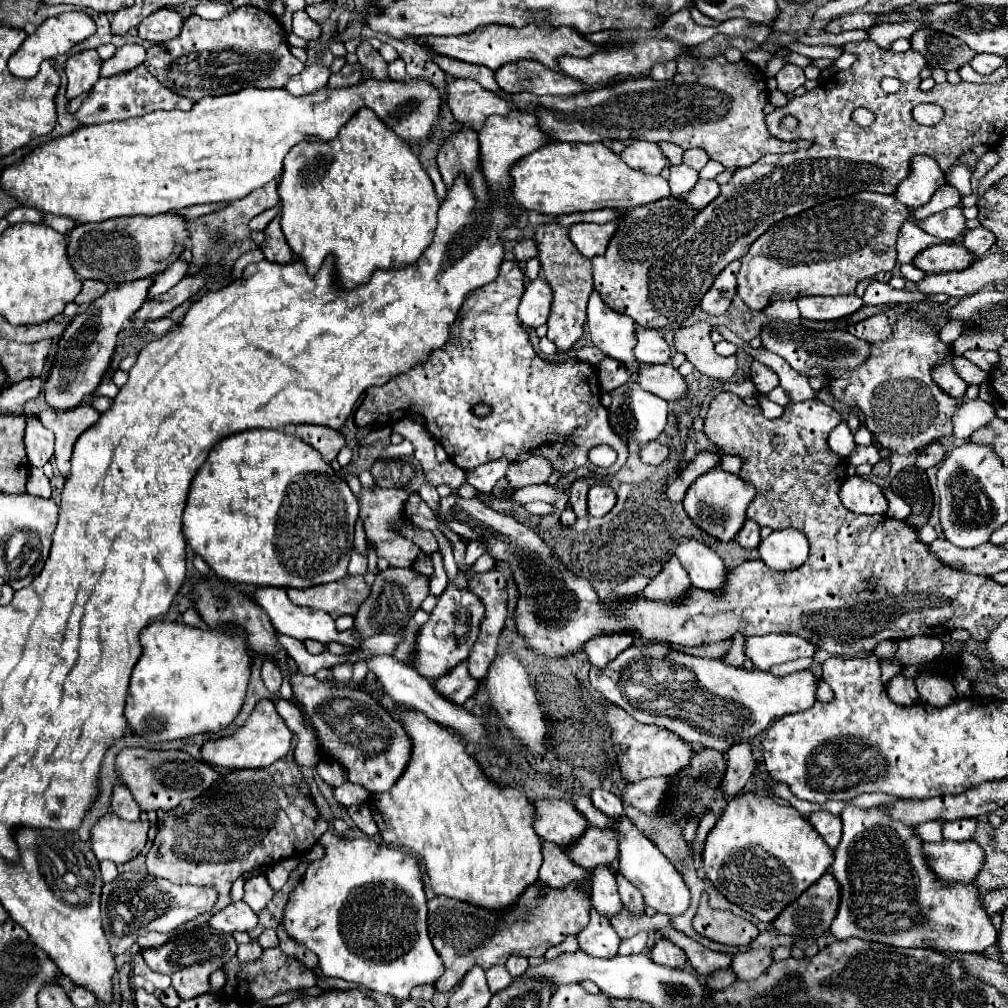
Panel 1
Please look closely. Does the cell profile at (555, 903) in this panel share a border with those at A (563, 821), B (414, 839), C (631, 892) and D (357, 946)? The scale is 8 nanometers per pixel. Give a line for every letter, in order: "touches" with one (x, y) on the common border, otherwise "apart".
A: apart
B: touches (483, 905)
C: apart
D: touches (432, 944)

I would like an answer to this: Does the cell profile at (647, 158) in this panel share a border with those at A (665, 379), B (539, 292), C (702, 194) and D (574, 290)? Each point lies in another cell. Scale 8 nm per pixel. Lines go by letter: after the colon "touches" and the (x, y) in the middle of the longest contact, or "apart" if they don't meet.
A: apart
B: apart
C: apart
D: apart

